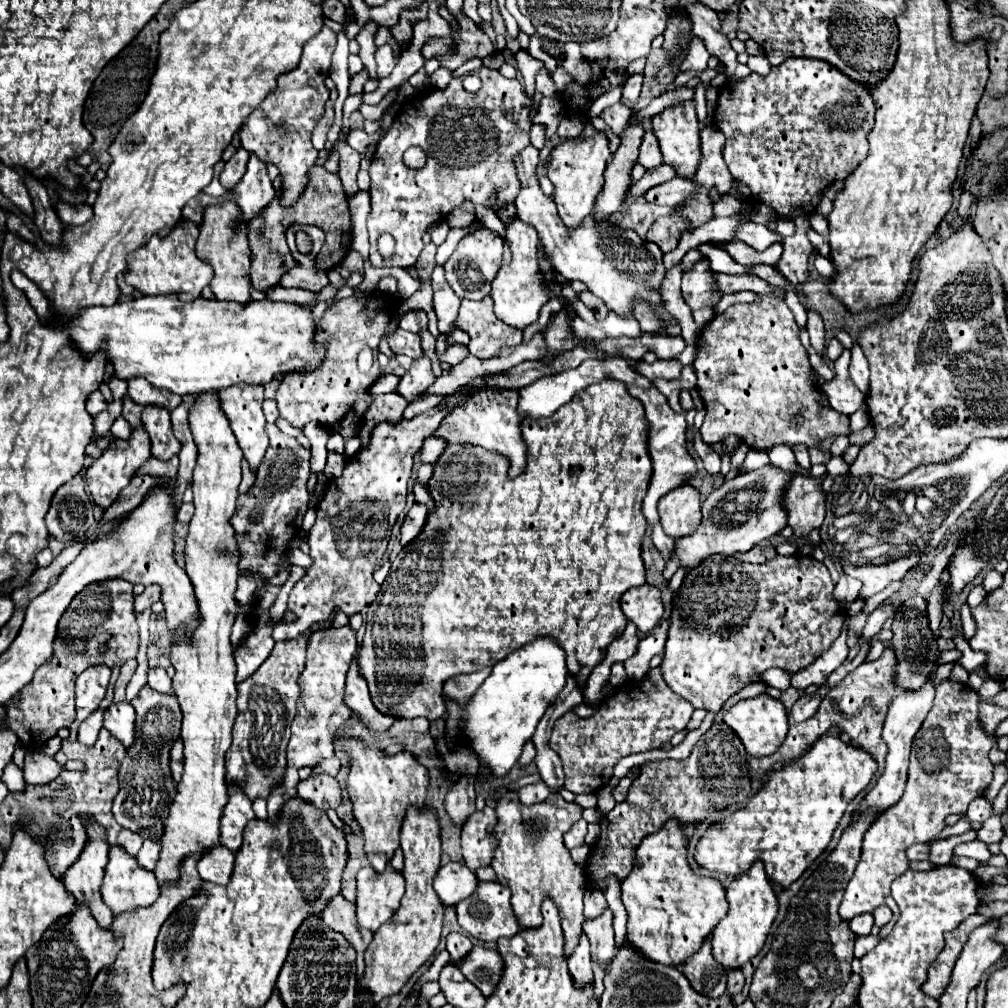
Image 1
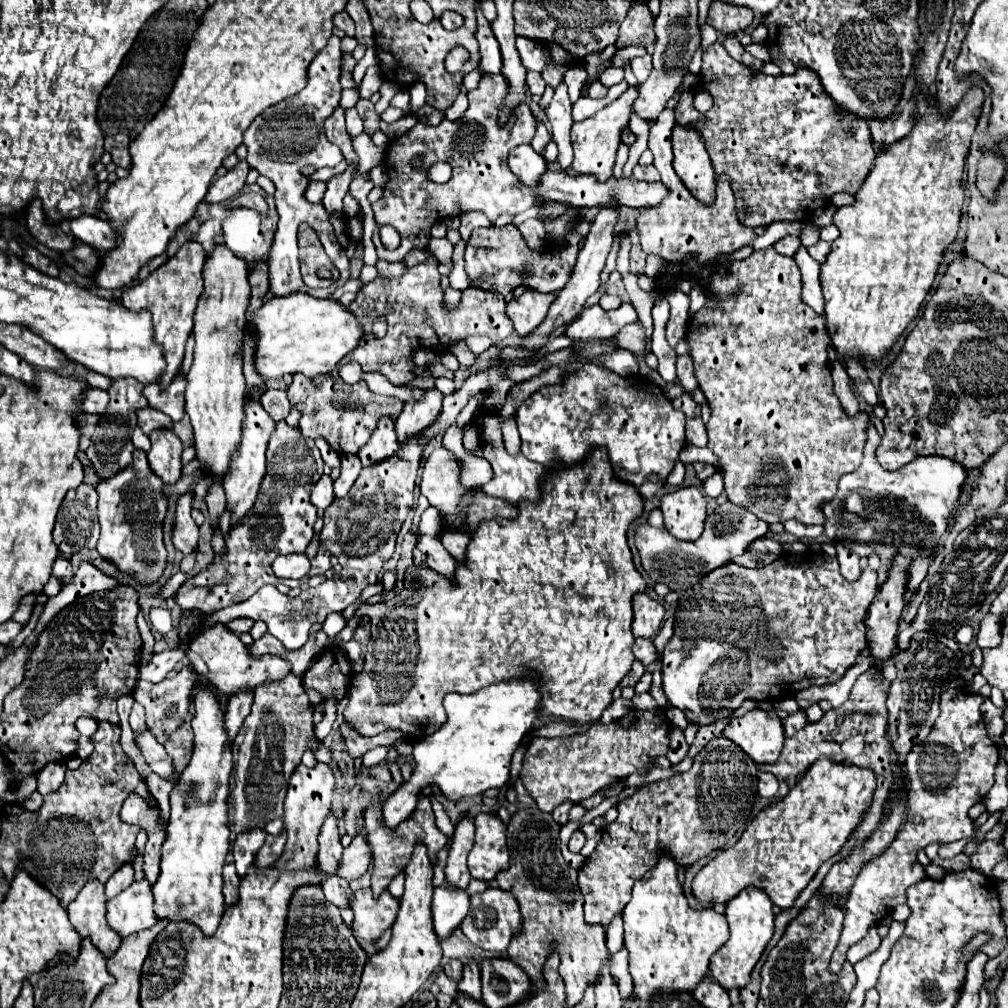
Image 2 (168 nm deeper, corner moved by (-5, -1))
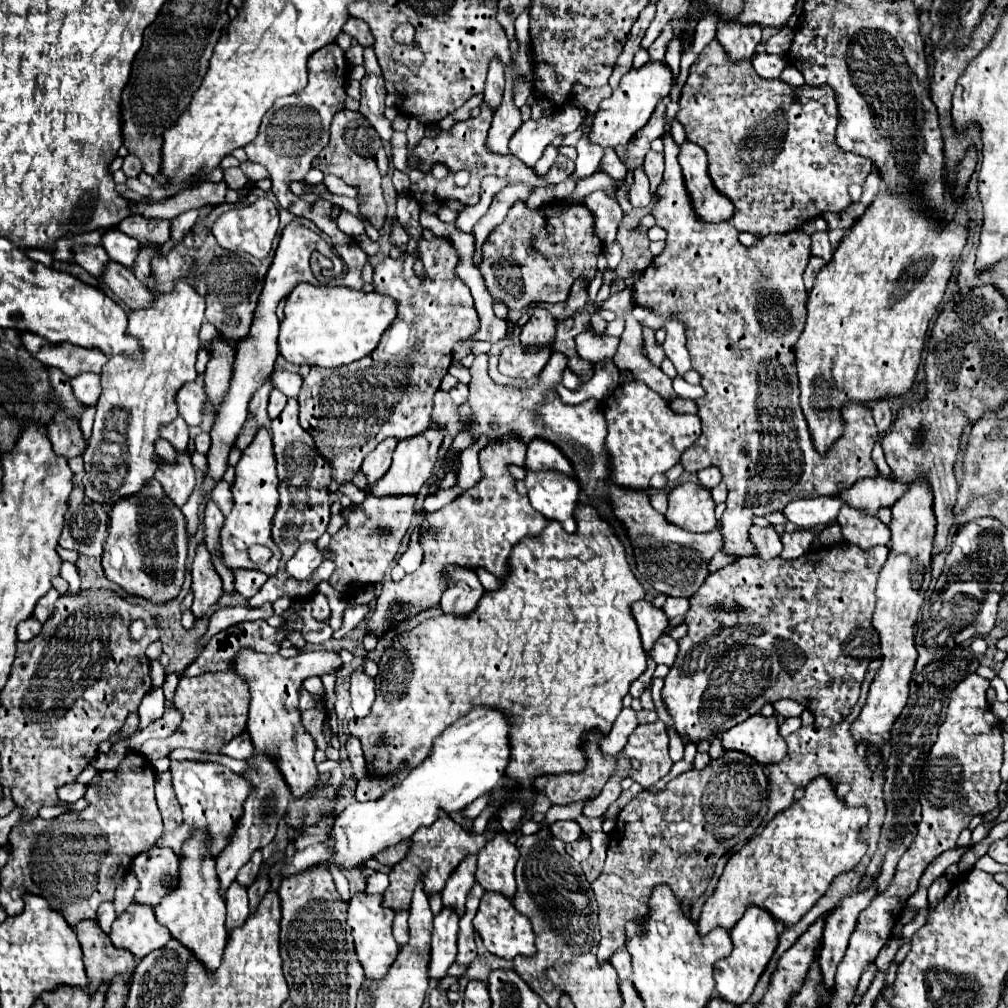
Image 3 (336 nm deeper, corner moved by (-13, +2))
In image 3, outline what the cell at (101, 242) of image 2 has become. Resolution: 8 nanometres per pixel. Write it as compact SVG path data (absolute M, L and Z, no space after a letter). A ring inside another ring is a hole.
M111 228L103 234L101 246L107 250L107 254L113 262L121 262L123 266L129 266L129 268L133 268L135 258L141 250L141 246L135 238L127 236L127 234L123 234L121 230L115 230L115 228Z

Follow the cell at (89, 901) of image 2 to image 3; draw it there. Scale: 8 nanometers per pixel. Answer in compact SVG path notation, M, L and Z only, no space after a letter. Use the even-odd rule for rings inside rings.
M79 922L75 926L75 934L83 950L85 972L89 978L87 994L95 994L101 984L111 984L117 974L121 974L127 982L131 980L137 960L127 950L115 948L97 922Z

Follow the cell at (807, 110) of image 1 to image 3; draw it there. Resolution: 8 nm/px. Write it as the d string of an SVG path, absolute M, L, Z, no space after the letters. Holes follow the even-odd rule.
M717 40L709 42L691 64L675 118L685 128L685 138L707 152L713 186L735 206L733 226L755 236L791 232L823 212L843 212L851 204L849 186L863 184L873 170L869 158L849 154L835 144L839 114L829 86L795 88L781 80L765 80L755 72L751 62L729 62Z

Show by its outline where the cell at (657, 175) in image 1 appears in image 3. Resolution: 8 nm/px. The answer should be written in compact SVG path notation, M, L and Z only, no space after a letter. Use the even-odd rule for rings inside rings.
M651 150L651 152L645 156L643 170L645 170L645 174L649 176L649 182L651 182L651 192L655 192L655 190L657 190L657 186L661 184L663 170L665 170L663 152L653 152L653 150Z

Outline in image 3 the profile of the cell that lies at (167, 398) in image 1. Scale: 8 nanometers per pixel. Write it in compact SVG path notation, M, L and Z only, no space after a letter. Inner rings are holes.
M201 376L195 382L187 382L177 394L177 406L181 418L189 426L199 426L205 412L205 386Z

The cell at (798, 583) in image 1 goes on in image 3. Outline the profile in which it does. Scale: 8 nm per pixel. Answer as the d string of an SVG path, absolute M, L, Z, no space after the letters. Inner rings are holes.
M839 542L813 550L797 560L739 558L715 574L709 574L701 590L689 598L691 608L685 616L689 632L679 640L677 660L665 676L661 690L677 734L695 744L711 740L709 736L721 736L735 724L759 714L765 704L781 698L791 698L809 708L815 724L821 728L835 726L847 718L859 700L859 688L869 662L881 656L871 614L875 608L877 576L887 554L887 546L861 550L849 542Z

